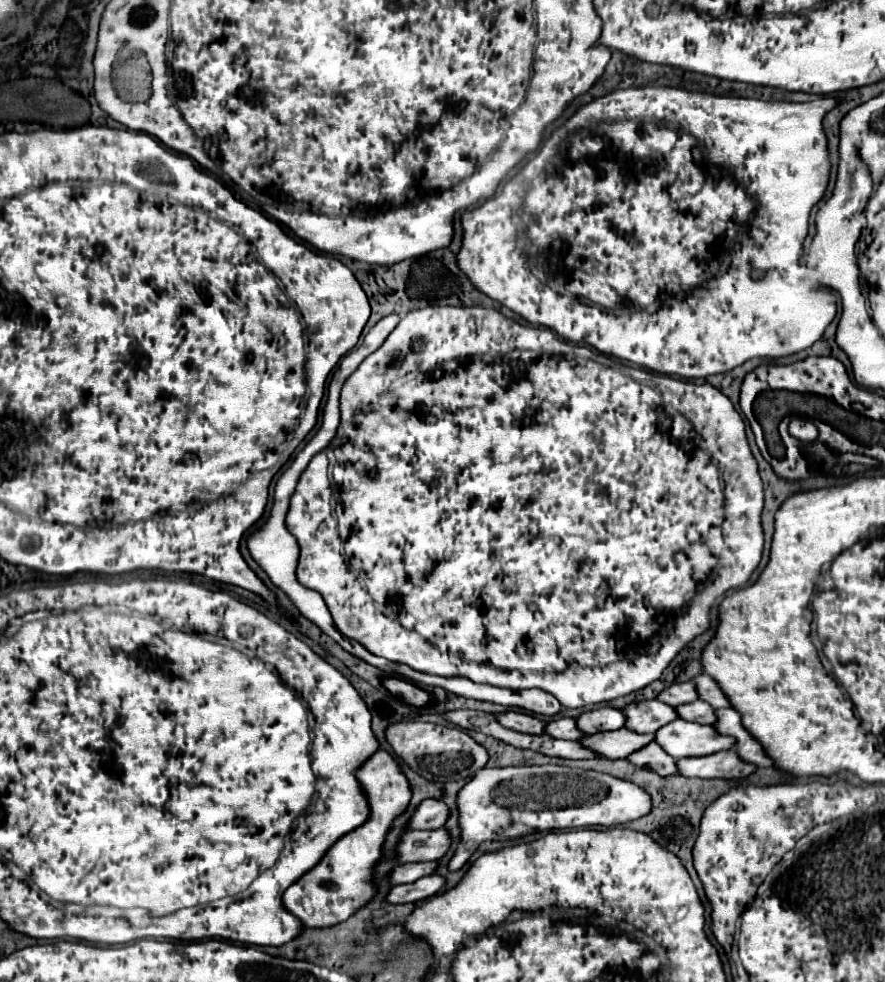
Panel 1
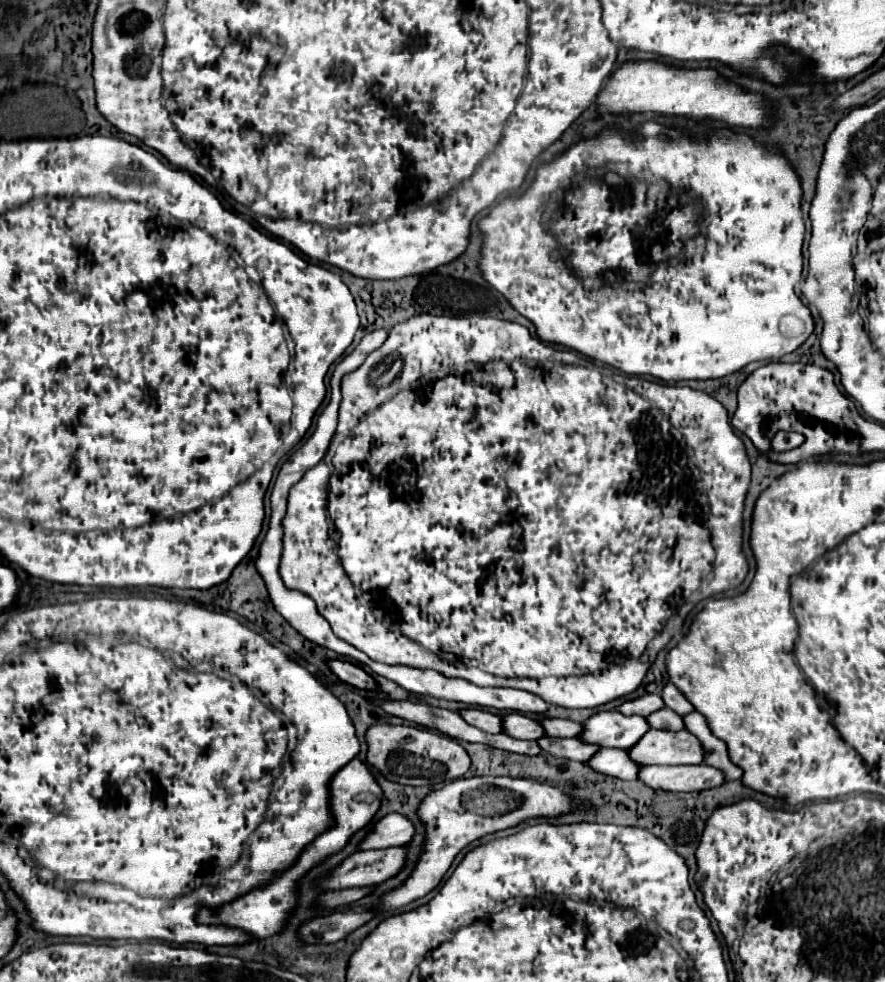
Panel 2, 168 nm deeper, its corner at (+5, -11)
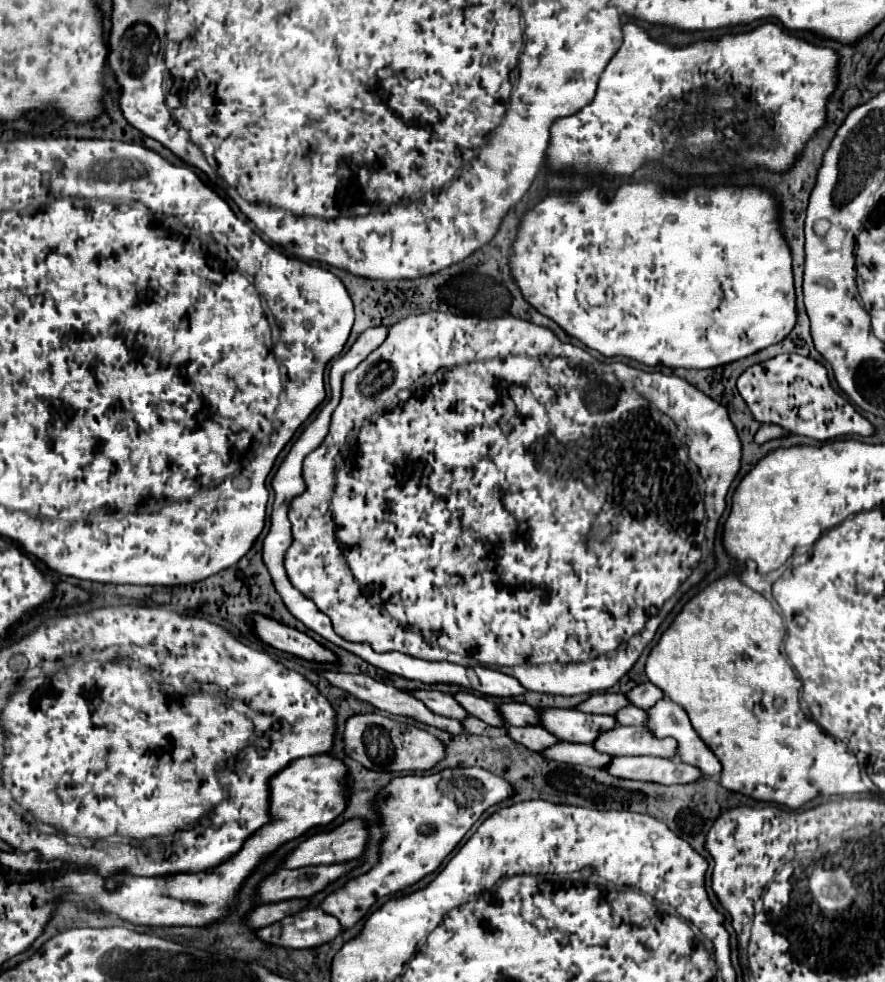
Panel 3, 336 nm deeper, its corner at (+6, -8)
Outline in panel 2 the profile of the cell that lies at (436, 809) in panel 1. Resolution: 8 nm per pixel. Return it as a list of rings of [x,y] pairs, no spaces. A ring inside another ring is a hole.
[[[387,814],[379,820],[373,832],[361,844],[361,850],[371,848],[389,848],[389,846],[405,846],[415,836],[415,824],[403,814]]]

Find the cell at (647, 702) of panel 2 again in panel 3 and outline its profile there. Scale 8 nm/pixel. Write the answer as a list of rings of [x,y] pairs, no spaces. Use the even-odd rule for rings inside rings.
[[[594,693],[586,701],[576,705],[574,709],[584,711],[584,713],[612,715],[612,713],[616,713],[616,709],[622,709],[626,705],[628,705],[628,701],[626,701],[626,697],[622,693]]]

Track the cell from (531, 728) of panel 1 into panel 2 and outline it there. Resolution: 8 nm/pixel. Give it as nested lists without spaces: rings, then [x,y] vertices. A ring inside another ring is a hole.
[[[461,710],[461,716],[473,724],[475,728],[487,732],[487,734],[501,734],[503,732],[503,720],[501,716],[495,716],[491,712],[485,712],[485,710]]]

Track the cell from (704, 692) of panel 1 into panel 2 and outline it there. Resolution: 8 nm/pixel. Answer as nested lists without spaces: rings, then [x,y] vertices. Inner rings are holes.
[[[667,684],[665,690],[663,690],[663,700],[667,704],[667,708],[675,710],[677,714],[685,716],[685,714],[691,714],[695,712],[695,706],[683,696],[683,692],[679,692],[679,688],[675,688],[673,684]]]

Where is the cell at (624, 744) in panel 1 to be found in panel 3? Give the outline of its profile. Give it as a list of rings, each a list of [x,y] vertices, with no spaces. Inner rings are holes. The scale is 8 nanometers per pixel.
[[[540,725],[508,727],[506,731],[508,731],[508,737],[512,737],[516,743],[520,743],[520,745],[524,745],[530,751],[536,751],[536,753],[540,753],[548,745],[556,743],[556,737],[552,737],[550,733],[544,733],[544,729],[540,729]]]

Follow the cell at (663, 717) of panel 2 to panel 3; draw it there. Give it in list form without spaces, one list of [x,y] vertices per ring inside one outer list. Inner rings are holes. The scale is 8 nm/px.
[[[628,705],[628,709],[620,709],[614,713],[618,725],[644,725],[644,709],[636,709]]]

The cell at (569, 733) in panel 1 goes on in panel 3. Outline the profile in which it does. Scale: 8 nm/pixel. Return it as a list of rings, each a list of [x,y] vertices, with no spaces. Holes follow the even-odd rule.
[[[458,691],[458,693],[454,693],[452,697],[454,697],[470,715],[482,719],[484,723],[494,725],[494,727],[500,727],[500,725],[502,725],[500,715],[496,713],[496,705],[490,703],[490,701],[486,701],[484,697],[476,697],[476,695],[468,693],[468,691]]]

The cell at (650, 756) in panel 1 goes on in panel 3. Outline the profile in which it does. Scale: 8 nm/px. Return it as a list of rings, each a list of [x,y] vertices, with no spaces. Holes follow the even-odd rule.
[[[558,743],[558,745],[546,747],[544,751],[540,751],[540,755],[544,755],[546,759],[560,761],[560,763],[588,765],[588,767],[596,767],[596,769],[606,767],[608,759],[610,759],[610,757],[604,757],[602,753],[596,753],[596,749],[592,749],[592,745],[568,745],[568,743]]]

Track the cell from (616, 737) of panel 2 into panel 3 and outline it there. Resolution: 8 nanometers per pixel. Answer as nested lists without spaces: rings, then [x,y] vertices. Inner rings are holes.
[[[542,707],[538,709],[540,727],[552,733],[558,741],[570,743],[592,743],[596,733],[604,729],[612,729],[616,719],[612,715],[588,715],[576,709],[556,709],[556,707]]]

